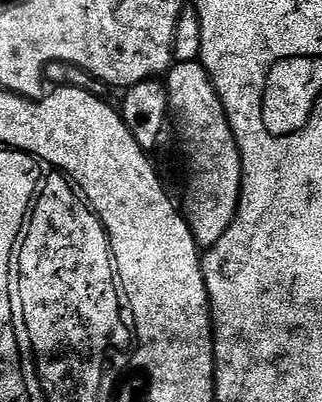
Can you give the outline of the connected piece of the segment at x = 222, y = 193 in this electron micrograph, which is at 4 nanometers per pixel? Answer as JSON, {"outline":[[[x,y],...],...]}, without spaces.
{"outline":[[[178,60],[164,78],[169,93],[171,125],[177,128],[185,156],[185,205],[183,216],[202,250],[212,249],[231,227],[241,198],[241,156],[227,111],[200,60]]]}

